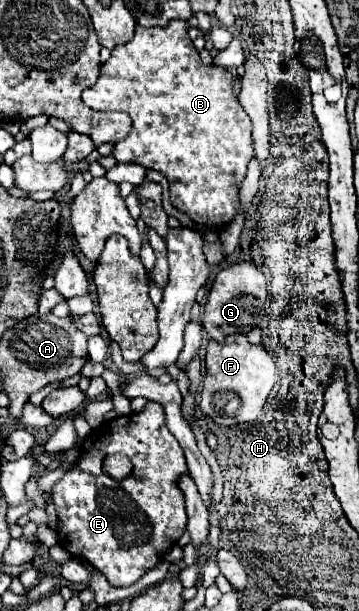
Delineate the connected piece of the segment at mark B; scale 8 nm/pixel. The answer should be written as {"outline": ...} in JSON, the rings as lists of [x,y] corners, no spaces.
{"outline":[[[170,21],[170,25],[166,25],[166,27],[152,27],[152,29],[146,29],[146,27],[138,25],[132,41],[128,41],[126,45],[116,45],[112,49],[112,57],[102,65],[100,77],[98,77],[96,85],[82,93],[82,101],[90,109],[94,109],[94,111],[124,111],[124,113],[128,113],[132,117],[132,131],[130,131],[130,135],[126,139],[122,139],[118,145],[114,145],[114,153],[112,155],[116,157],[118,163],[138,163],[138,165],[142,165],[146,169],[160,171],[168,179],[168,183],[170,183],[170,193],[172,193],[170,201],[172,201],[172,205],[178,211],[186,213],[194,223],[202,223],[202,225],[208,225],[208,227],[224,227],[224,225],[228,225],[234,219],[234,215],[238,211],[238,205],[240,205],[240,201],[238,201],[238,187],[240,187],[240,183],[246,177],[248,161],[254,157],[252,123],[250,123],[248,113],[242,109],[242,105],[238,103],[238,99],[232,93],[232,85],[234,85],[232,73],[228,69],[224,69],[224,67],[204,65],[200,61],[198,49],[194,47],[192,39],[188,37],[188,27],[190,25],[186,21]]]}

